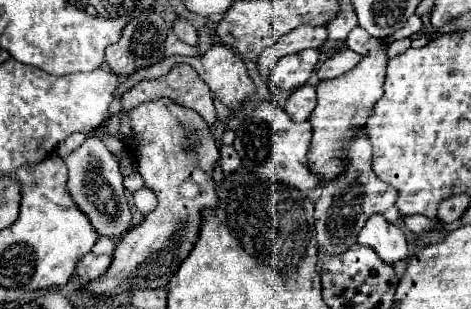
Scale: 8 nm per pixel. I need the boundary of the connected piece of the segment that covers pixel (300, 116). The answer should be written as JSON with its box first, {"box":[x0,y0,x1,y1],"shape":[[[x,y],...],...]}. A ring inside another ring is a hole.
{"box":[287,86,317,120],"shape":[[[301,86],[299,90],[295,90],[289,100],[287,100],[287,114],[293,118],[293,120],[305,120],[311,116],[313,112],[313,106],[317,104],[317,94],[315,94],[315,88],[313,86]]]}

